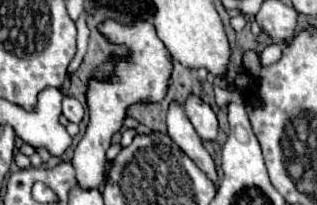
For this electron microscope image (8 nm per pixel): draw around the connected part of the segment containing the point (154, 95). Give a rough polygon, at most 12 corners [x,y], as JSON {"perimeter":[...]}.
{"perimeter":[[146,20],[100,32],[132,50],[88,88],[90,122],[72,164],[80,188],[106,182],[126,106],[166,96],[172,60]]}

